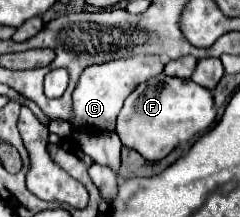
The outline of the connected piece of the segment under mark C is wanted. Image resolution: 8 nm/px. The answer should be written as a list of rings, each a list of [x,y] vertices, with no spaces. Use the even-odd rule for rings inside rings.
[[[129,56],[121,60],[111,60],[99,66],[91,66],[83,70],[79,82],[73,90],[73,116],[71,126],[75,130],[85,132],[103,132],[115,130],[115,118],[125,102],[125,98],[145,80],[163,72],[163,62],[159,56]]]

